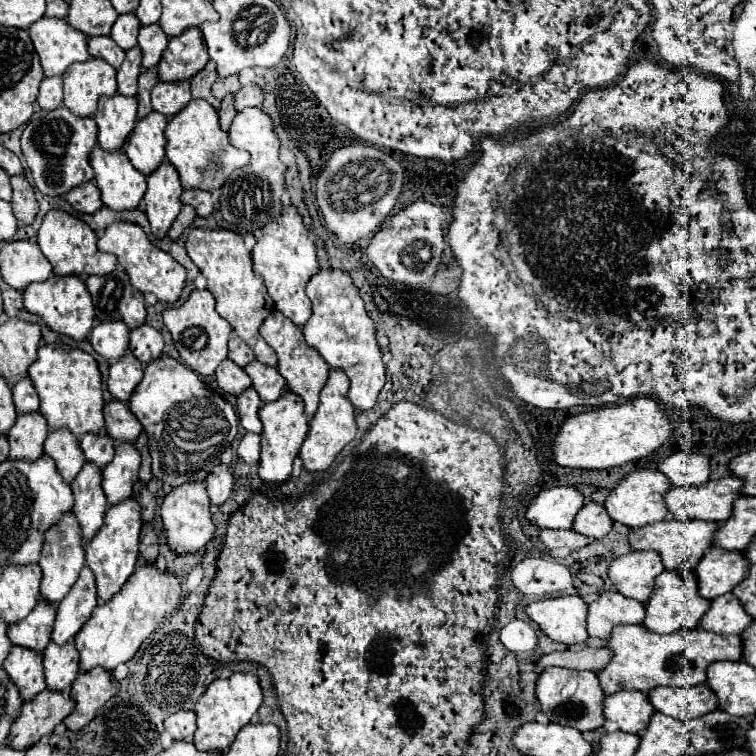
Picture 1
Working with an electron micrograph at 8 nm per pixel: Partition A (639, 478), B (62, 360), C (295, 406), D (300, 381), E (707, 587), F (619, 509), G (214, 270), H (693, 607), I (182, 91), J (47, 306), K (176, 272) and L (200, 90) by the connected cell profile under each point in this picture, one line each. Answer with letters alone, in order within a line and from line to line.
A F
B
C
D
E
G
H
I
J
K
L

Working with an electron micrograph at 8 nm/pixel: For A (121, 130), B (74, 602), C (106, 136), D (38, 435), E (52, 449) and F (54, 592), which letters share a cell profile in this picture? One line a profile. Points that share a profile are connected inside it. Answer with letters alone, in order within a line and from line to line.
A C
B
D
E
F

